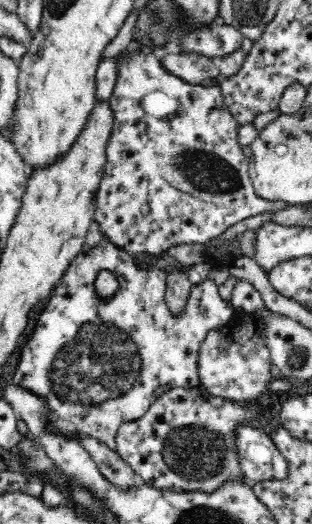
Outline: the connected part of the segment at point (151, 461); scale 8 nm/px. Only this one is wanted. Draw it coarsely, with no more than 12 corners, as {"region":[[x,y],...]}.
{"region":[[202,384],[124,422],[116,451],[150,486],[241,475],[233,429],[258,402]]}

